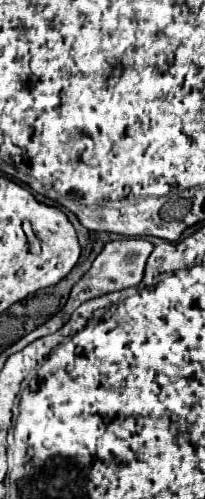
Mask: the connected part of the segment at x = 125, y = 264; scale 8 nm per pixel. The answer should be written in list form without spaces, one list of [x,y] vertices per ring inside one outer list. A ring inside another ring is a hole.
[[[117,239],[117,241],[109,241],[103,251],[97,255],[97,259],[93,261],[91,269],[73,285],[71,289],[71,295],[63,307],[63,315],[69,317],[81,303],[93,299],[93,297],[101,297],[101,295],[107,295],[107,293],[113,293],[113,291],[121,291],[121,289],[127,289],[127,287],[133,287],[133,285],[139,285],[141,279],[143,279],[143,269],[145,269],[145,263],[147,263],[147,255],[153,251],[153,245],[145,239]]]

